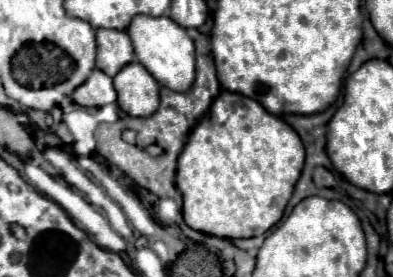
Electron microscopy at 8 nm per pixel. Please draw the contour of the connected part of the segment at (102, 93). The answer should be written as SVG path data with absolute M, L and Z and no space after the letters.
M94 69L90 77L72 93L72 99L82 107L104 107L116 101L116 91L112 79L100 69Z

